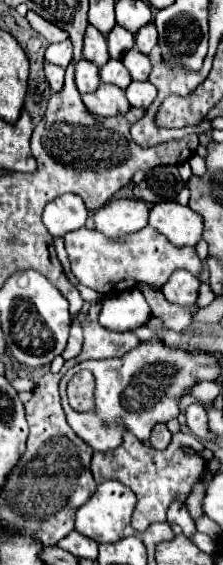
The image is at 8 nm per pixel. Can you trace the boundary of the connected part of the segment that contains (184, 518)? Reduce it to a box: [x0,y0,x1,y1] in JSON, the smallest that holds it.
[167,501,195,537]

